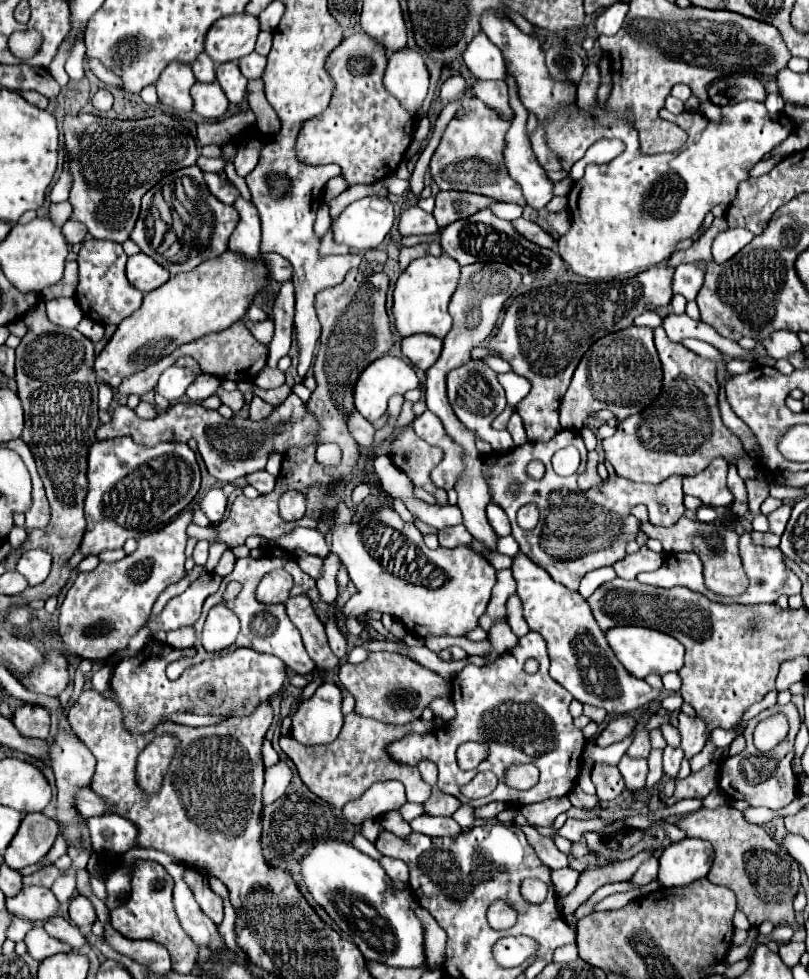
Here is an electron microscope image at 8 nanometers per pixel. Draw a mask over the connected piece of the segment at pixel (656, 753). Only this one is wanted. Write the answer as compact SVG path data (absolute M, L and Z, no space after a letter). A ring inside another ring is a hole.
M653 749L653 751L651 751L651 755L649 755L649 775L647 775L645 789L649 789L649 787L655 787L655 785L661 781L661 777L663 777L661 755L663 755L663 751L661 751L661 749Z

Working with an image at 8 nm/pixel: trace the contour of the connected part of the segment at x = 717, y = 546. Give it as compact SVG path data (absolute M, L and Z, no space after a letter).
M681 517L679 523L675 523L669 529L653 527L649 521L643 521L641 531L653 539L659 539L663 543L663 551L667 551L667 553L681 553L681 551L697 553L705 567L705 585L711 591L715 591L719 595L741 595L745 591L747 577L741 571L741 557L739 557L739 549L737 549L739 535L733 529Z

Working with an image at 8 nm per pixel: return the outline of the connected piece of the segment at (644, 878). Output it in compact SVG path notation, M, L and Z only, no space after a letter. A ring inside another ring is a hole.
M651 853L649 859L641 863L641 867L639 867L637 873L631 877L631 881L633 881L633 883L639 883L639 885L651 883L651 881L657 877L657 867L659 867L659 865L657 865L657 857L655 857L655 853Z

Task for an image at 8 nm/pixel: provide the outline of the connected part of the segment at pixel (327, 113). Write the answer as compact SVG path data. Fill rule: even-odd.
M363 31L343 39L343 43L329 55L327 59L327 71L335 79L335 91L331 97L329 107L303 123L299 137L297 137L297 157L303 163L309 165L323 165L323 163L337 163L341 167L341 177L347 181L347 185L365 185L375 183L391 173L395 173L399 161L405 155L405 149L413 141L417 113L405 111L389 91L385 91L383 85L383 73L387 67L387 53L385 49L375 41L363 35Z

